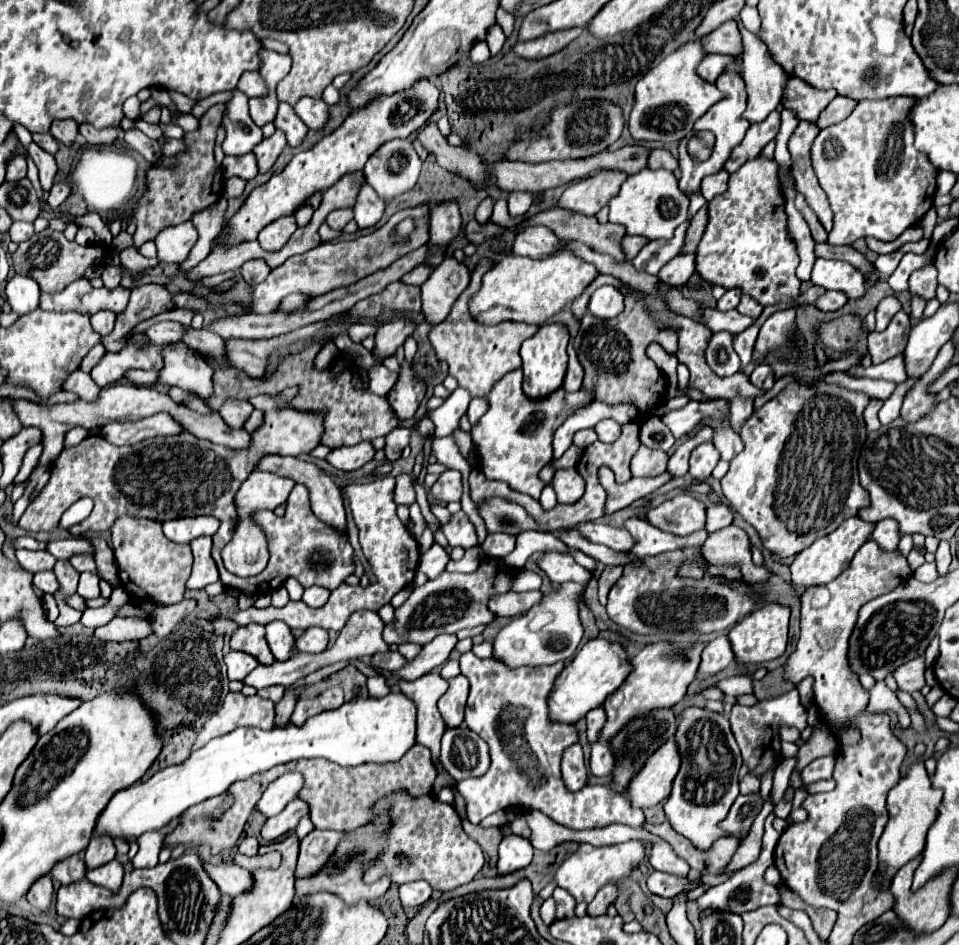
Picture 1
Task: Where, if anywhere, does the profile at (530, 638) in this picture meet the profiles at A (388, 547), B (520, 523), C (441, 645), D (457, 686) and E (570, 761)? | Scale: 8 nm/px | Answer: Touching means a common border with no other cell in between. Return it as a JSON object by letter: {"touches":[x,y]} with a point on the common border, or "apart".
{"A":"apart","B":"apart","C":"apart","D":"apart","E":"apart"}

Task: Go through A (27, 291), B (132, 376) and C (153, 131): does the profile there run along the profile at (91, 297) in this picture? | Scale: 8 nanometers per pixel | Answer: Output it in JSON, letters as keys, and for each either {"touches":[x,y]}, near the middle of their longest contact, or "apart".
{"A":{"touches":[40,300]},"B":"apart","C":"apart"}

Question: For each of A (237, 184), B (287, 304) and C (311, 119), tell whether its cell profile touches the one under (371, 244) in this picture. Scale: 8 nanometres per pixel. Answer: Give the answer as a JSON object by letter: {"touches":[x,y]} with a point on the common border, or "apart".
{"A":"apart","B":{"touches":[292,293]},"C":"apart"}

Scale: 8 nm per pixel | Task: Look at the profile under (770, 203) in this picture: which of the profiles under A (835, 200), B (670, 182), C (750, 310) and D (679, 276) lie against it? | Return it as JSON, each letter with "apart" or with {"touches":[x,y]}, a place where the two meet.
{"A":"apart","B":"apart","C":{"touches":[754,298]},"D":{"touches":[695,261]}}

